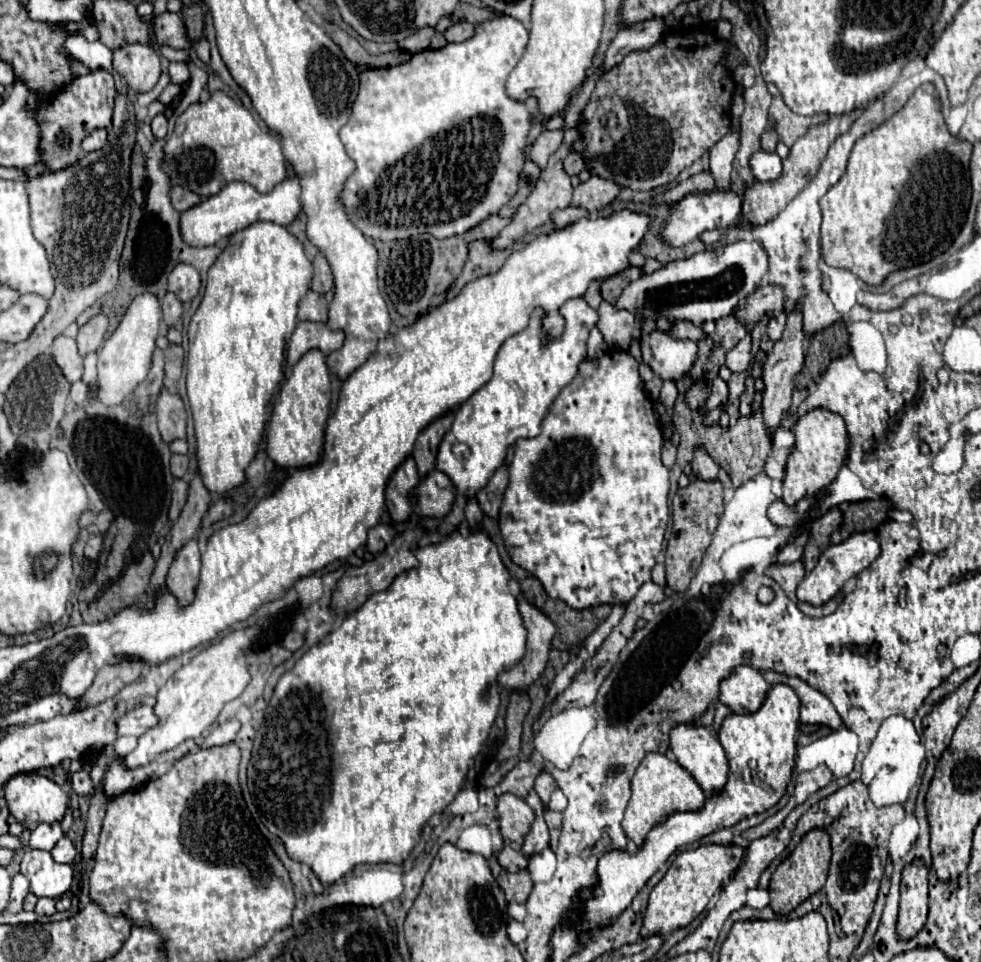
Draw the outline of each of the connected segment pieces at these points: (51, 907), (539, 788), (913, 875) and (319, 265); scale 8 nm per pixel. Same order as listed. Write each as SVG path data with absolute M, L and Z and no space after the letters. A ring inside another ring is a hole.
M38 898L38 904L36 904L36 914L54 914L56 912L56 900L54 898Z
M542 772L542 774L538 776L538 780L536 780L534 790L538 792L540 800L542 800L542 802L544 802L544 806L546 806L546 804L550 802L550 794L556 790L556 780L554 780L548 772Z
M912 862L902 872L898 934L902 940L914 938L926 924L928 916L928 868Z
M316 254L314 258L314 278L312 278L312 290L326 294L330 290L334 290L334 276L330 270L330 264L326 260L324 254Z

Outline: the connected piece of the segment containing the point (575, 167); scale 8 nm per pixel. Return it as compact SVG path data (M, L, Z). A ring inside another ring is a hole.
M572 152L566 156L564 160L564 170L570 174L570 176L578 176L582 170L586 168L584 164L584 156L580 152Z

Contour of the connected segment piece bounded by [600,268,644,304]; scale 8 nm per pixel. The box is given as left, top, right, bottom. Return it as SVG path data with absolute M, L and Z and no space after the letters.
M628 268L628 272L620 272L620 276L612 276L612 280L604 280L602 286L600 286L600 288L602 288L602 298L614 304L614 302L620 298L622 290L624 290L630 282L638 280L642 274L644 274L644 272L642 272L640 268Z

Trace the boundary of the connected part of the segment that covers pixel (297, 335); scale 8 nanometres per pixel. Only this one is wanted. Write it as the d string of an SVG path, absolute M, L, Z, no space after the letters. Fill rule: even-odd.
M300 322L288 344L288 366L292 368L308 350L318 348L322 354L340 350L344 344L342 330L330 330L320 322Z

